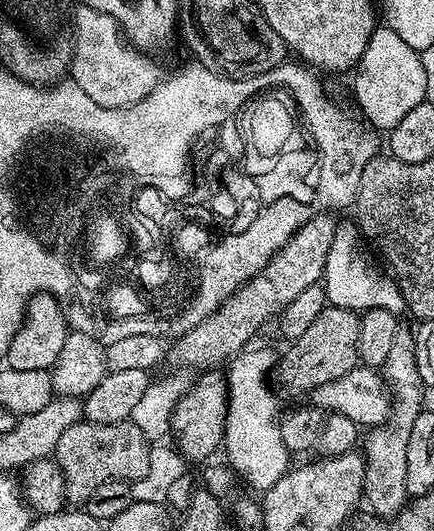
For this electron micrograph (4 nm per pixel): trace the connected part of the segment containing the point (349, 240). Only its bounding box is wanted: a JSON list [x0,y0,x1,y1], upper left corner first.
[325,222,407,316]

